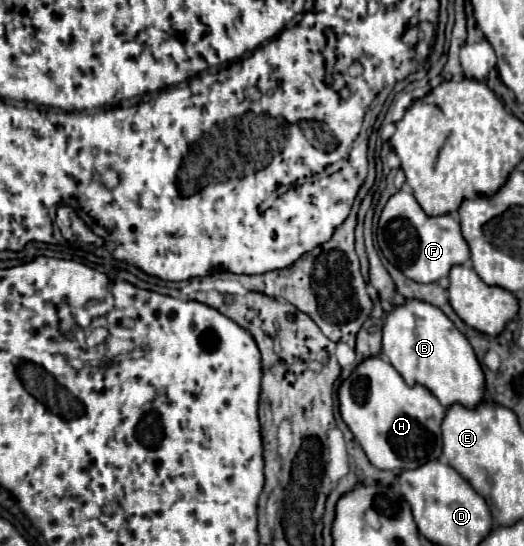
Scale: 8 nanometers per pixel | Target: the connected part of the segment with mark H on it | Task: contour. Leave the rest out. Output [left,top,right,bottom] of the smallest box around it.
[340,357,446,471]

